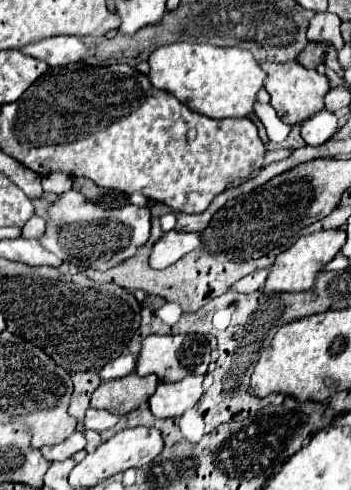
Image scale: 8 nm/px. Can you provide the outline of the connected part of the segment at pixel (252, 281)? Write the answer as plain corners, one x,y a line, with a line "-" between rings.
266,268
254,270
252,274
244,276
244,278
238,280
236,284
232,284
232,290
236,290
236,292
246,292
246,294
256,292
256,290
262,290
266,276
268,276
268,270
266,270

